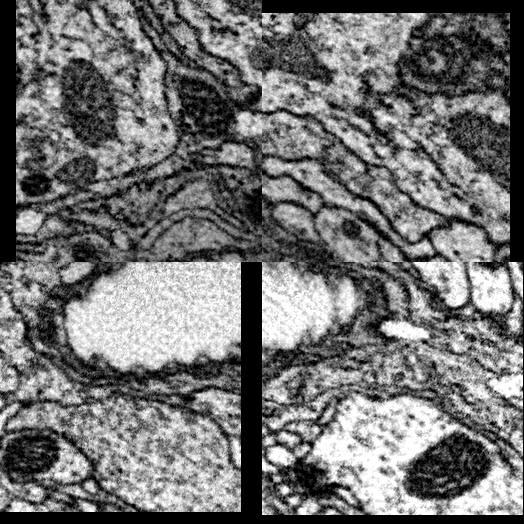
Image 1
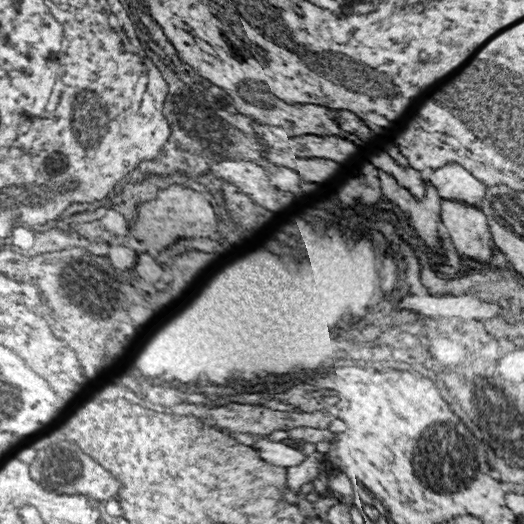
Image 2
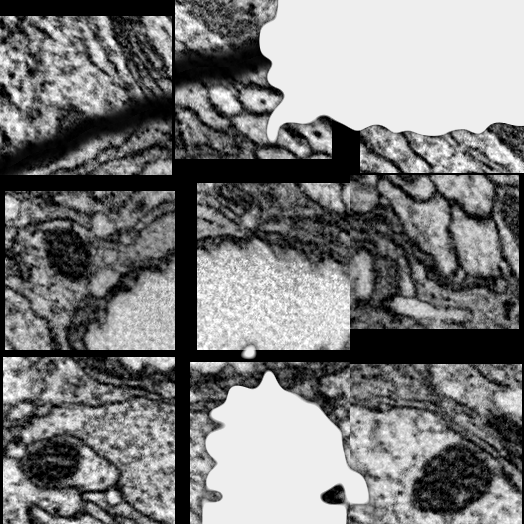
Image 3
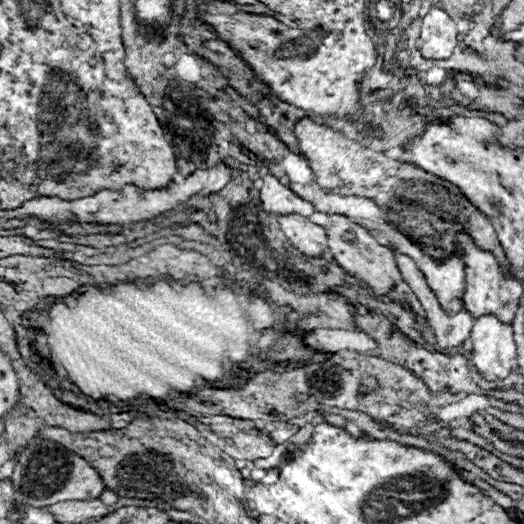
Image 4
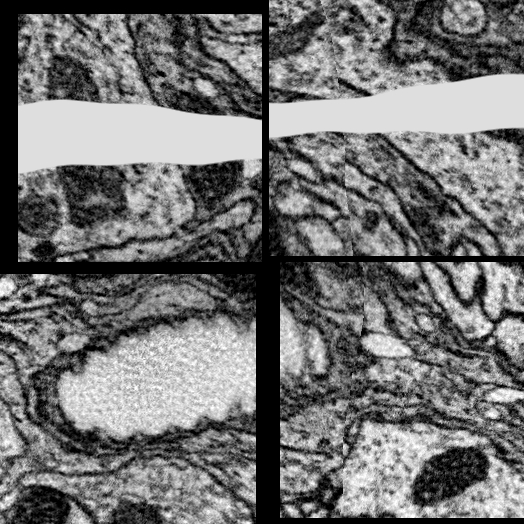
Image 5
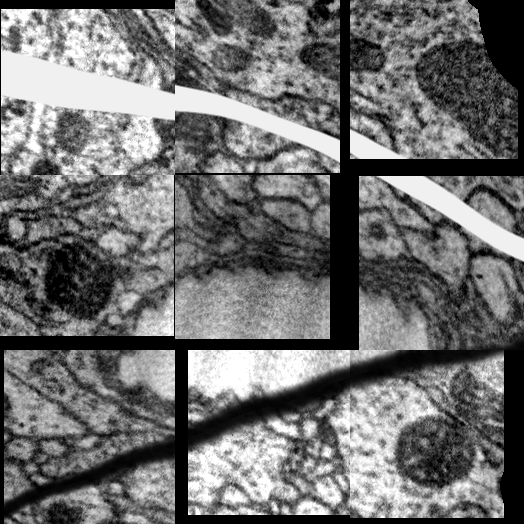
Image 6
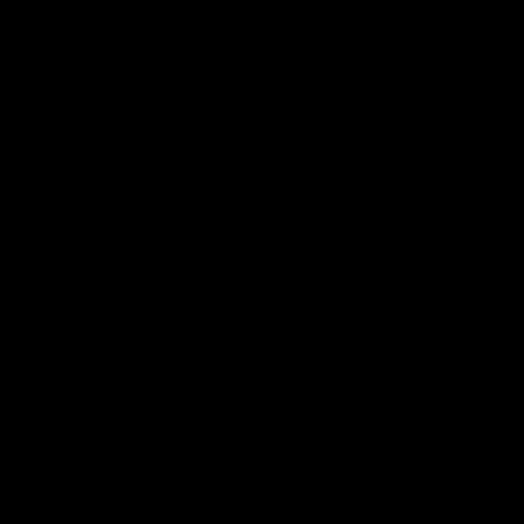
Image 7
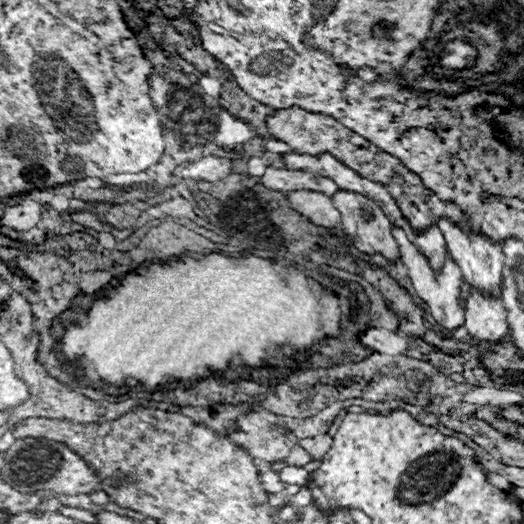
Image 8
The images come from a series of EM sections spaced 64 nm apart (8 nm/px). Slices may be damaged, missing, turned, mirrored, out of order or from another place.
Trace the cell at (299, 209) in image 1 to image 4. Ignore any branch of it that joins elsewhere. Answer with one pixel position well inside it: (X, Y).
(310, 239)

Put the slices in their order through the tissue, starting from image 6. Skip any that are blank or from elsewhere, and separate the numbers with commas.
6, 2, 3, 1, 8, 5, 4

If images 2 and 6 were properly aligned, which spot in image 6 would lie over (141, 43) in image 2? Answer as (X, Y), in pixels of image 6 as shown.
(132, 32)

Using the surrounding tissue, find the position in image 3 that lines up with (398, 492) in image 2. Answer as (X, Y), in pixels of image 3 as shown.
(406, 523)

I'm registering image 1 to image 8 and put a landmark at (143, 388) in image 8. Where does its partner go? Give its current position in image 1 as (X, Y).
(122, 378)

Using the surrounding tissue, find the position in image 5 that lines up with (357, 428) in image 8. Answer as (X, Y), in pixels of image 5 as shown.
(377, 430)

